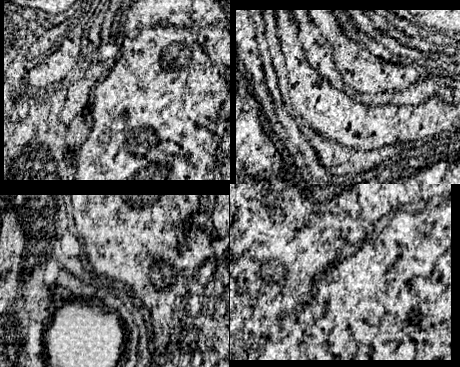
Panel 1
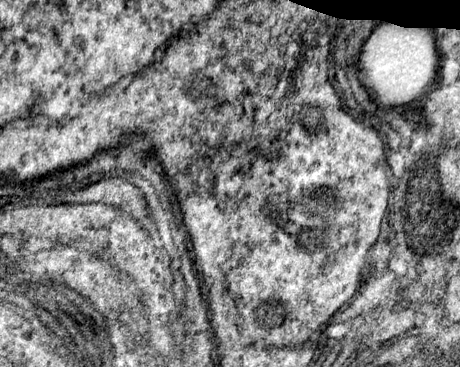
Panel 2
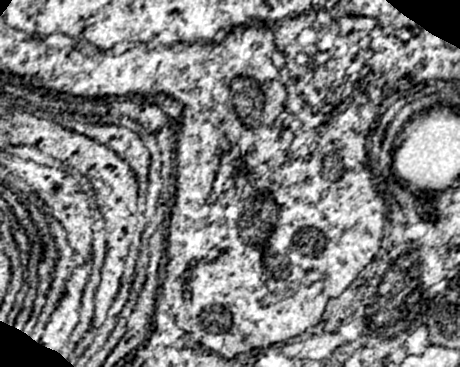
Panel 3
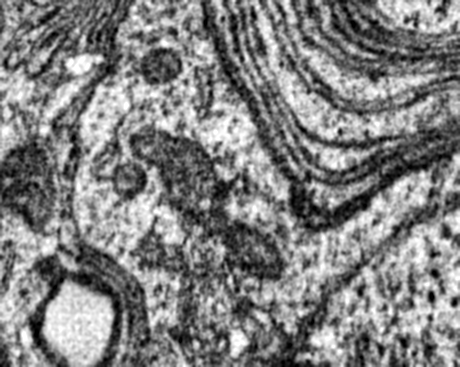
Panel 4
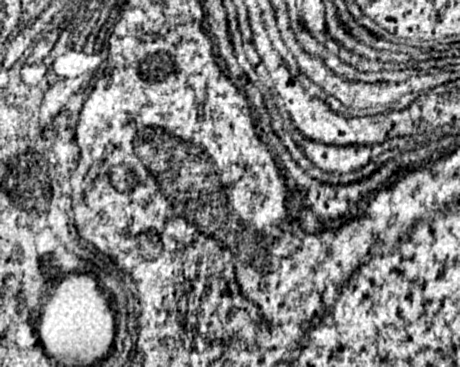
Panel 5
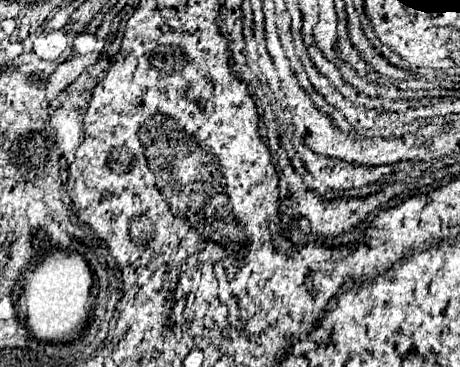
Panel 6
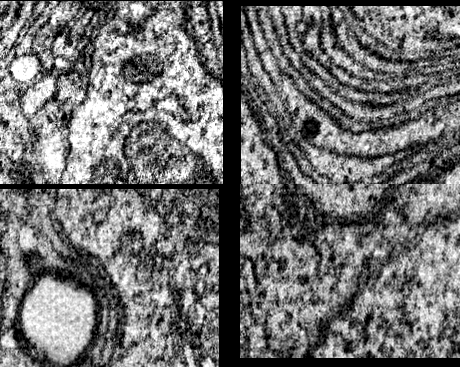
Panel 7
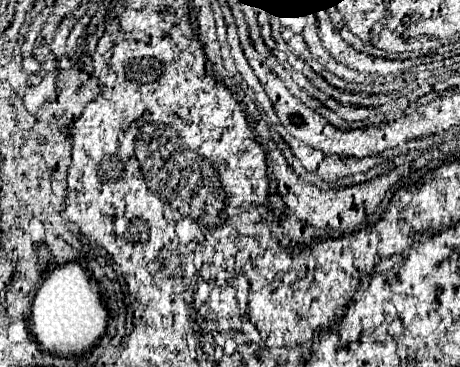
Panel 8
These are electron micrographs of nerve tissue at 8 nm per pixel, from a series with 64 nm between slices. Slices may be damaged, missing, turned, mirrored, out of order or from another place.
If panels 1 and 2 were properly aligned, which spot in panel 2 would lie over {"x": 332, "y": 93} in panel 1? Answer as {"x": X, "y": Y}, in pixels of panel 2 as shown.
{"x": 119, "y": 266}

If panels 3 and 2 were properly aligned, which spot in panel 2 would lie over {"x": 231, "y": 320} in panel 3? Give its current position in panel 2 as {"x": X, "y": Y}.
{"x": 289, "y": 307}

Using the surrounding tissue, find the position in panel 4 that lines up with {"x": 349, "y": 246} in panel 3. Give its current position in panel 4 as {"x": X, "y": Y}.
{"x": 97, "y": 200}

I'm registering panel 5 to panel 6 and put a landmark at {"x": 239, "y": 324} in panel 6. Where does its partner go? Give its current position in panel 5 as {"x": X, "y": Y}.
{"x": 257, "y": 322}

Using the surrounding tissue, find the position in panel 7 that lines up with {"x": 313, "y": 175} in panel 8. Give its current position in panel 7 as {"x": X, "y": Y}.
{"x": 323, "y": 180}

